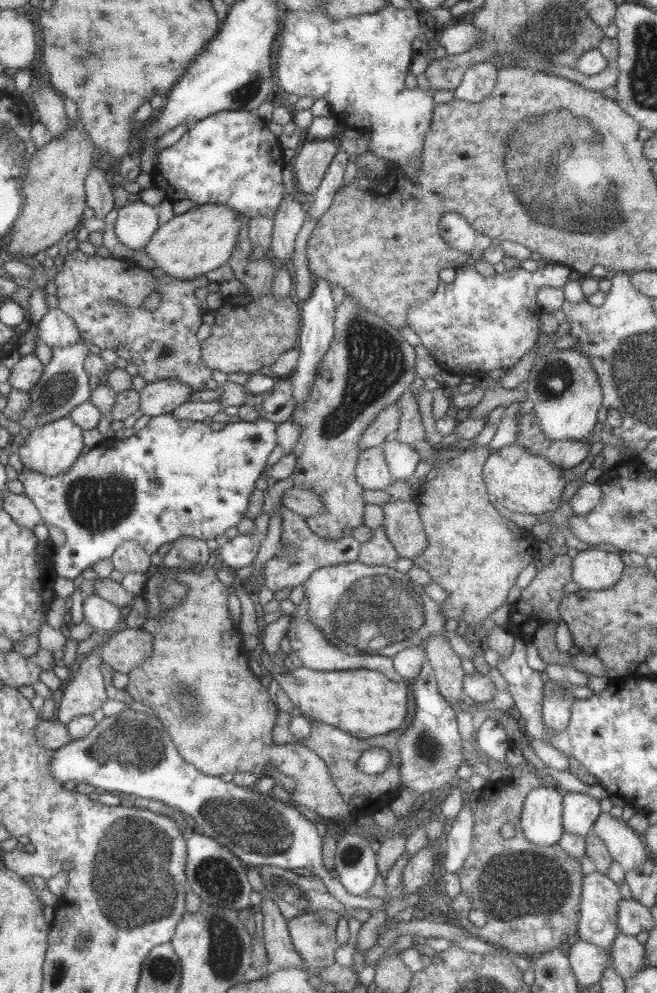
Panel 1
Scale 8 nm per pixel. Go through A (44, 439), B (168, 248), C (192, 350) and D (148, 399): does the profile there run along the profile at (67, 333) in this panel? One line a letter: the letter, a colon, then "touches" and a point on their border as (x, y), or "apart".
A: apart
B: apart
C: touches (71, 320)
D: apart

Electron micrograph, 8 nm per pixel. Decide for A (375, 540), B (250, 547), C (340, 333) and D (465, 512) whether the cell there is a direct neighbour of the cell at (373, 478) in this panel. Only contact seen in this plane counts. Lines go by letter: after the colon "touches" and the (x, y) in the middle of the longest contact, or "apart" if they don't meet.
A: apart
B: apart
C: touches (354, 472)
D: apart

